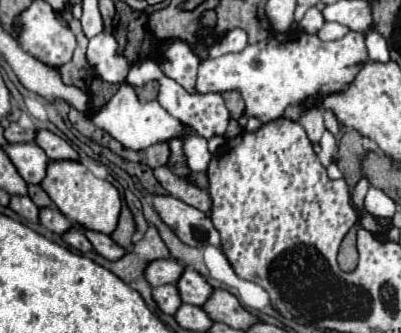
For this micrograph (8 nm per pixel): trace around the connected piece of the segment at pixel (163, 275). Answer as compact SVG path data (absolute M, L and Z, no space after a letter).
M157 260L157 262L149 264L149 268L145 270L145 276L147 276L149 284L155 288L155 286L163 286L163 284L177 284L183 270L185 270L185 266L175 260Z

